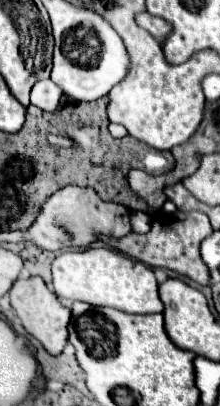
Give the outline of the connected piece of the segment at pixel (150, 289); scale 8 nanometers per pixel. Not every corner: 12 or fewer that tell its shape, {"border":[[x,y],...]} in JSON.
{"border":[[110,247],[52,261],[54,293],[162,313],[154,271]]}

